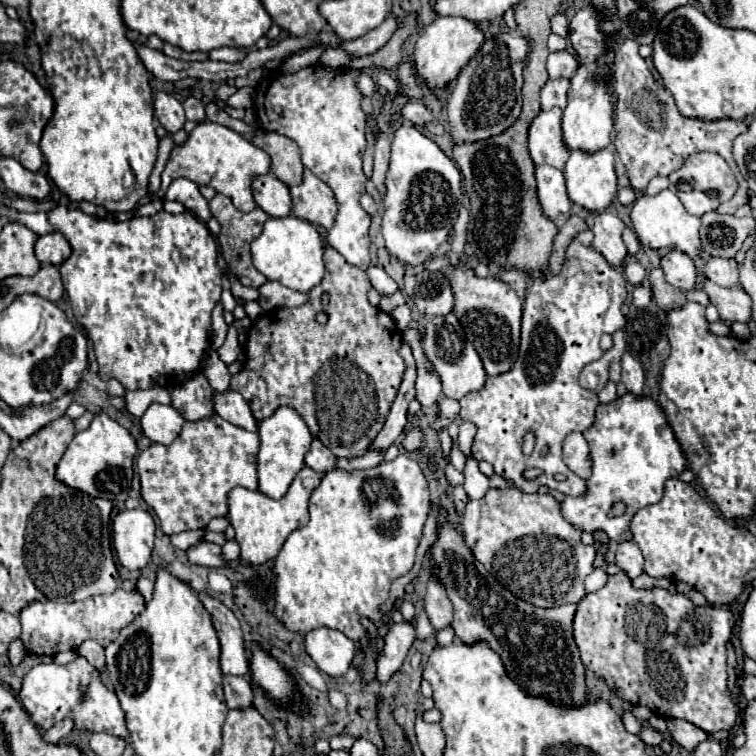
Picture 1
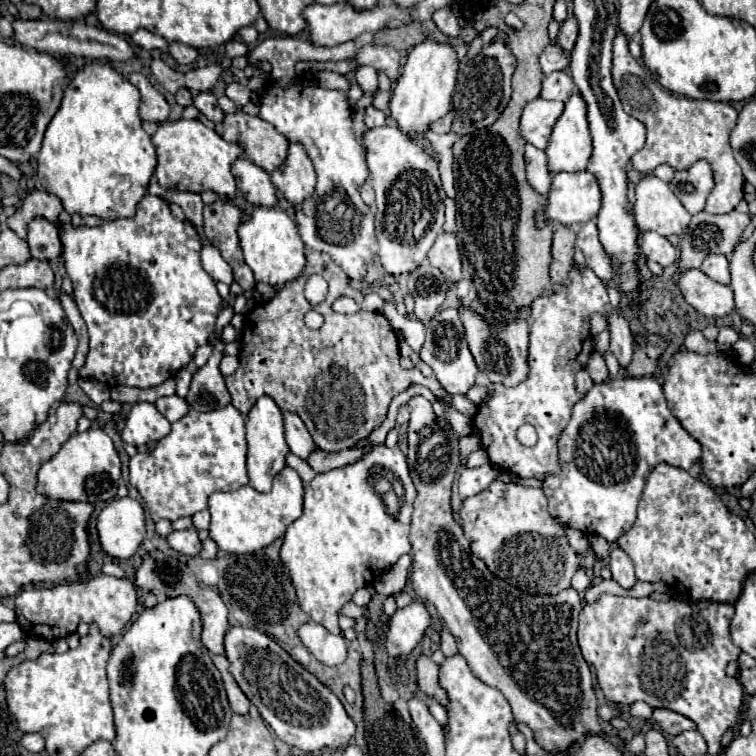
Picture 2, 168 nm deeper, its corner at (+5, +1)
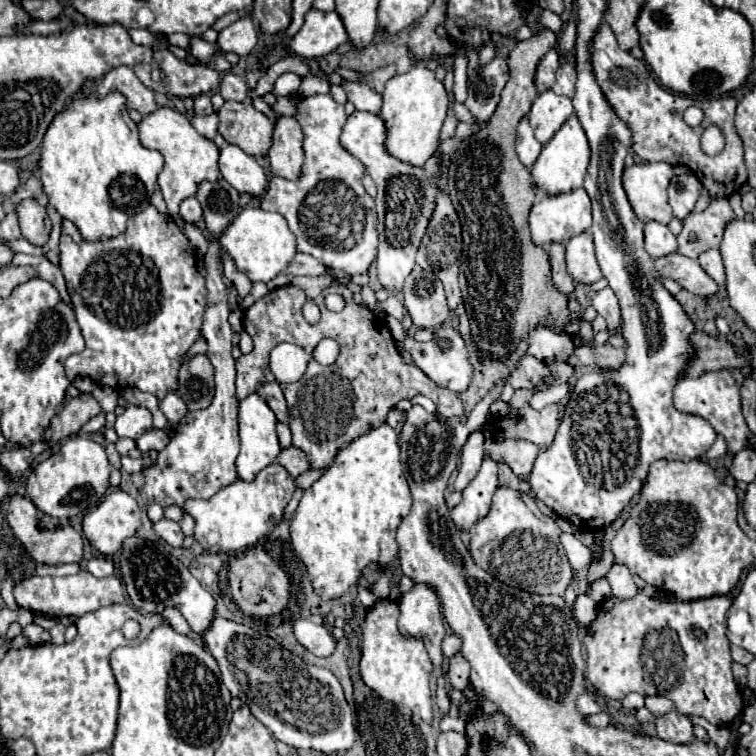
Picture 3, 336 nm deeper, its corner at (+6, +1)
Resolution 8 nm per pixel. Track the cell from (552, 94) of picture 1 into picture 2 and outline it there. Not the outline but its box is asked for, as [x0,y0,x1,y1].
[540,72,576,102]

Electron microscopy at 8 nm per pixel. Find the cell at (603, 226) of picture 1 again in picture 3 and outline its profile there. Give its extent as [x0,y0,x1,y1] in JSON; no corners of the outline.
[565,232,603,284]

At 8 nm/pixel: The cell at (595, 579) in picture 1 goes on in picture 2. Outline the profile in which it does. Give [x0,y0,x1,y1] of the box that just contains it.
[408,396,602,752]

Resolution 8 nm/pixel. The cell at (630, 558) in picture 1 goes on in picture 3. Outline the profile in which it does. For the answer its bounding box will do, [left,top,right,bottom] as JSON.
[607,564,639,600]

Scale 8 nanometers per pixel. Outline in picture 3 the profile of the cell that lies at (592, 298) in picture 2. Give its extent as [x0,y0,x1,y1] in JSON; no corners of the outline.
[493,390,559,448]

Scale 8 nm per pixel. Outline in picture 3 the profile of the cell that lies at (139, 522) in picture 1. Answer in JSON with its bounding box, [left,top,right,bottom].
[83,490,141,554]

